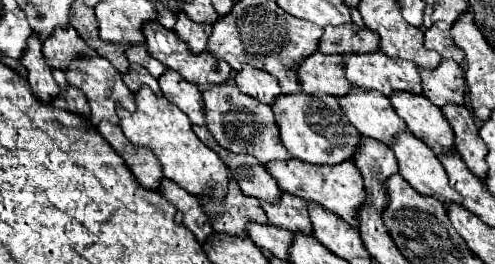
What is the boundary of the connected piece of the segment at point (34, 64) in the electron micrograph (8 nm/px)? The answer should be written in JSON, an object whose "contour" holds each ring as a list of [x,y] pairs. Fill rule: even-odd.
{"contour":[[[37,32],[31,34],[31,40],[27,40],[27,52],[23,52],[23,66],[27,68],[27,78],[31,84],[31,90],[35,96],[43,102],[51,102],[53,96],[59,94],[59,86],[51,76],[51,68],[47,66],[43,54],[41,54],[41,40]]]}

